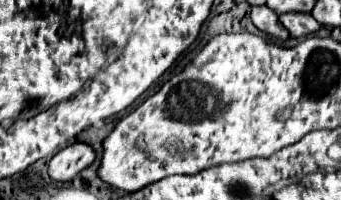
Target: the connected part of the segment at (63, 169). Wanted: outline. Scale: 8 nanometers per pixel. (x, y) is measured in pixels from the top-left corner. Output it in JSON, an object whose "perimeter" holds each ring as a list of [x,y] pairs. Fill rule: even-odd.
{"perimeter":[[[77,142],[77,144],[71,144],[71,146],[59,150],[49,160],[47,172],[49,172],[51,180],[67,182],[75,174],[79,174],[83,168],[87,168],[89,164],[93,164],[93,160],[95,160],[95,152],[87,144]]]}

